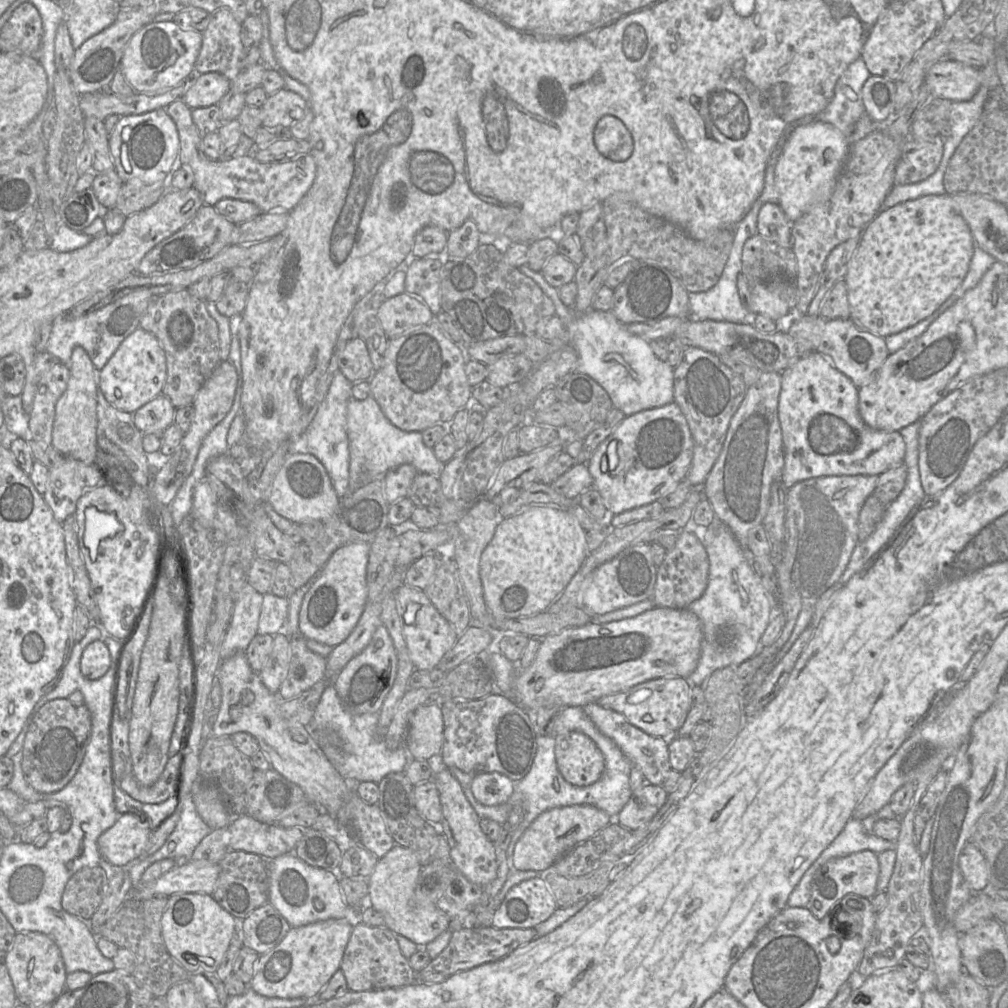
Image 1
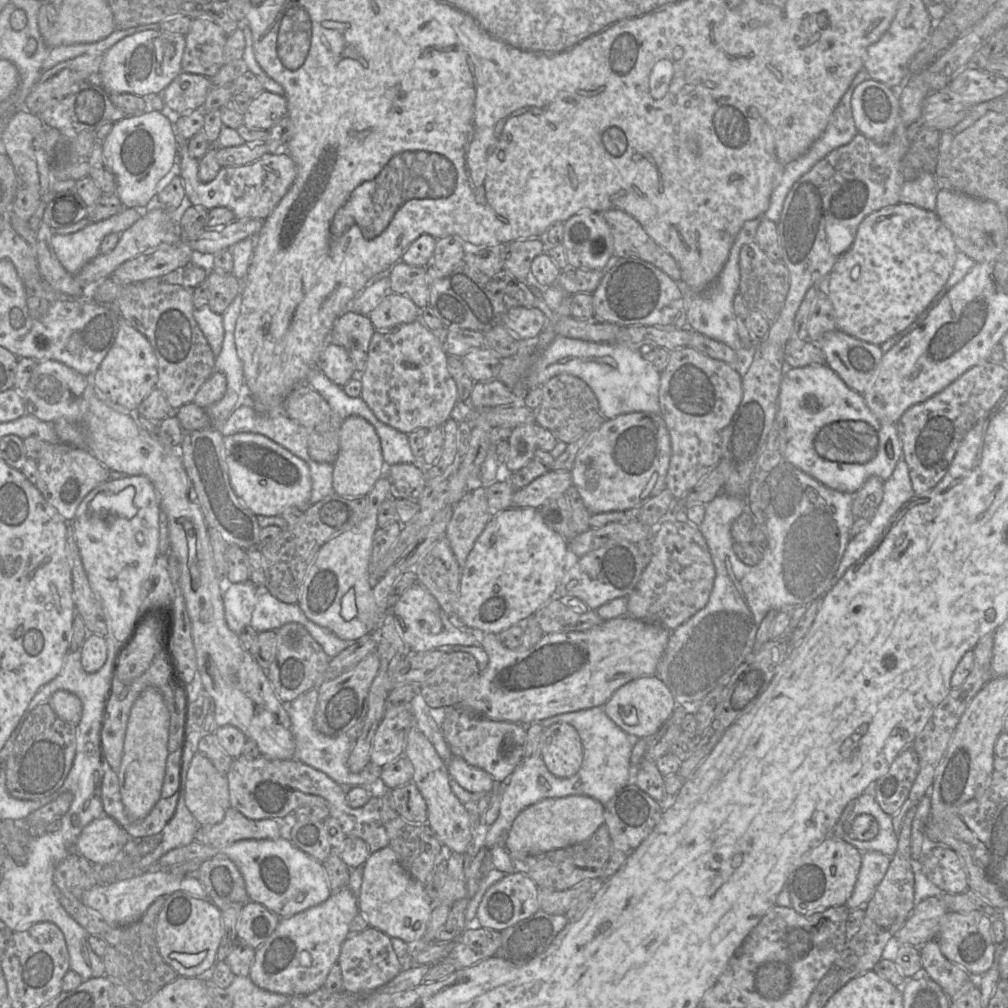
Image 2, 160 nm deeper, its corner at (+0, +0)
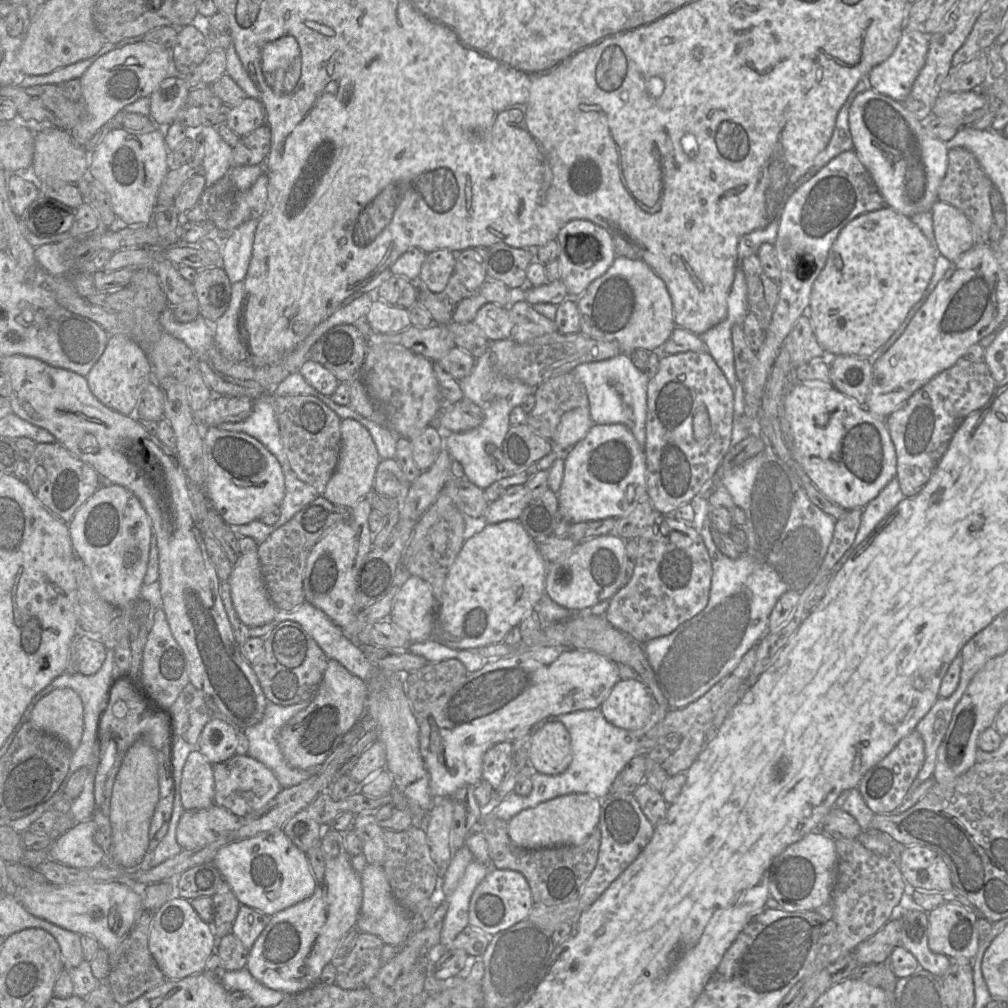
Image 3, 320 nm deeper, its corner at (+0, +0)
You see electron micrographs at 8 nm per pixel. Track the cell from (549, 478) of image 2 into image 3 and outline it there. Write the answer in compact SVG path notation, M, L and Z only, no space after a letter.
M525 484L510 486L498 500L489 504L484 518L490 524L517 520L530 502L531 496Z

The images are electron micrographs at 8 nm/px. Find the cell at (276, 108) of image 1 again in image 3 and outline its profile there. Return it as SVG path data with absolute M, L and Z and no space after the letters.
M247 97L233 107L225 121L226 125L241 138L266 122L266 112L259 99Z

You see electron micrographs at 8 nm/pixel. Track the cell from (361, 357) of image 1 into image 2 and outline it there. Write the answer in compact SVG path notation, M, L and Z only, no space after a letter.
M332 343L324 348L317 368L340 387L358 375L347 351L342 346Z

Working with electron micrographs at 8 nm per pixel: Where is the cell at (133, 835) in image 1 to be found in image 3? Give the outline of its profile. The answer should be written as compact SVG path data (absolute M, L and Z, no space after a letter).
M95 822L76 823L52 842L49 859L74 868L92 868L105 862L105 853L94 839Z

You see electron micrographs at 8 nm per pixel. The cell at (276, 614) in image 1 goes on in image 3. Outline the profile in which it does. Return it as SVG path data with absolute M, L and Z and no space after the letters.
M304 601L291 610L277 609L275 616L271 621L261 626L249 627L249 635L250 637L265 638L279 622L284 620L292 620L299 623L316 641L328 659L337 660L349 672L362 680L370 680L376 674L376 672L381 669L370 662L361 651L361 648L346 638L342 633L342 629L337 626L321 609L315 607L308 601Z

